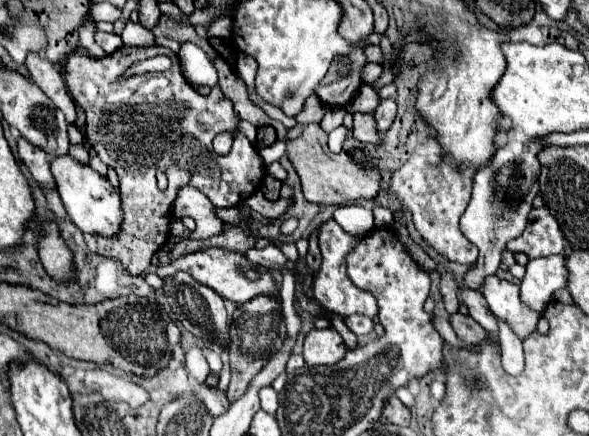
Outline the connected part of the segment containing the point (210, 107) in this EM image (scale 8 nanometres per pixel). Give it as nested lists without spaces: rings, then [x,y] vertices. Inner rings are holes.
[[[122,46],[100,60],[72,54],[68,58],[66,84],[74,102],[86,112],[88,142],[100,160],[120,176],[124,232],[114,240],[100,242],[96,238],[96,252],[122,262],[124,270],[132,276],[146,274],[152,256],[168,242],[170,206],[182,186],[194,186],[218,208],[232,208],[244,202],[258,188],[260,178],[264,178],[264,162],[248,138],[238,132],[240,120],[232,110],[232,102],[218,86],[208,96],[200,96],[184,80],[178,70],[178,58],[168,48]],[[156,54],[164,54],[172,60],[170,70],[160,74],[138,74],[118,82],[118,76],[130,64]],[[220,132],[232,132],[234,136],[234,144],[224,156],[218,156],[212,150],[212,138]],[[156,168],[168,176],[170,184],[166,192],[160,192],[156,186]]]

